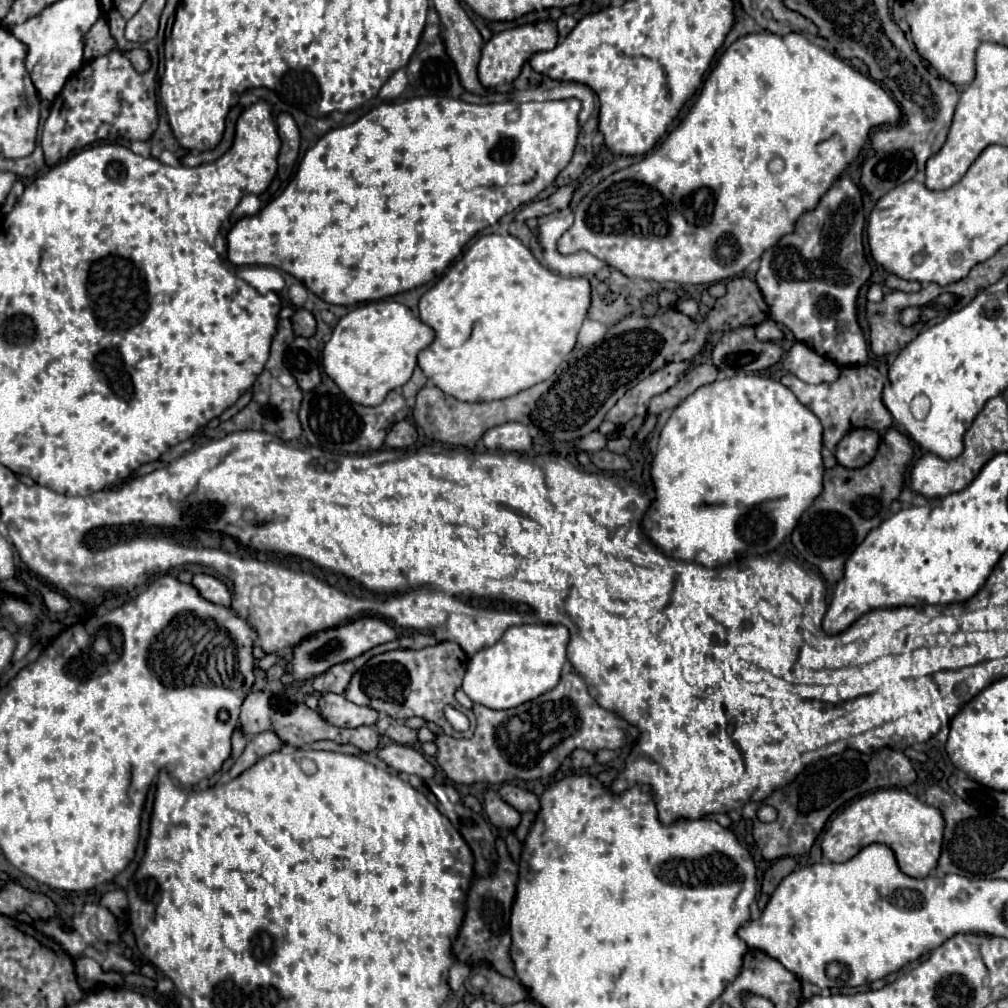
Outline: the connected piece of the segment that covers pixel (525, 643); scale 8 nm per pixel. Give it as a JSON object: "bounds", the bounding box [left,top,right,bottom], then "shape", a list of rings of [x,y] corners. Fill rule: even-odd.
{"bounds":[462,623,570,709],"shape":[[[536,623],[510,627],[496,645],[478,651],[468,661],[462,689],[474,703],[488,709],[512,709],[524,701],[532,701],[558,685],[568,639],[570,633],[564,625]]]}

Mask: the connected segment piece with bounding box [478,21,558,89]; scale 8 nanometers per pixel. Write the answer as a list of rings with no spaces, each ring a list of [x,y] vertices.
[[[540,21],[540,25],[520,25],[514,29],[506,29],[496,33],[484,47],[482,47],[482,57],[478,63],[478,79],[486,89],[494,89],[502,83],[512,83],[522,65],[538,51],[550,51],[558,43],[558,33],[552,25],[546,21]]]

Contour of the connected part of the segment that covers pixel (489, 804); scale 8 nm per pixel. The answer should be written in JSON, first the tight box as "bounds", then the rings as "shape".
{"bounds":[484,789,520,829],"shape":[[[488,789],[484,793],[484,811],[490,819],[490,823],[498,829],[516,829],[520,823],[520,813],[510,807],[506,801],[500,799],[498,793],[494,793],[492,789]]]}

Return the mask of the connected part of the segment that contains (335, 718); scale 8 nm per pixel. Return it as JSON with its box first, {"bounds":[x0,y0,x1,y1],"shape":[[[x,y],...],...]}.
{"bounds":[318,693,378,727],"shape":[[[326,693],[318,701],[318,713],[336,727],[360,727],[360,725],[374,725],[378,713],[370,707],[360,707],[350,703],[344,695]]]}

